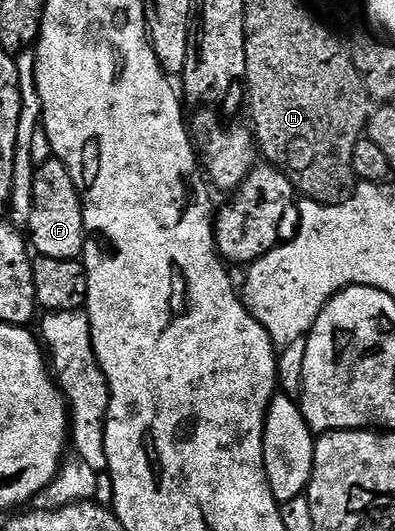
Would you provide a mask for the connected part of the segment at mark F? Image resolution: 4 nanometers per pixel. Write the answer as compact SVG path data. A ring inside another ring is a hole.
M48 157L33 173L33 213L26 231L37 256L80 259L84 254L86 236L80 194L72 183L66 165L55 157Z

